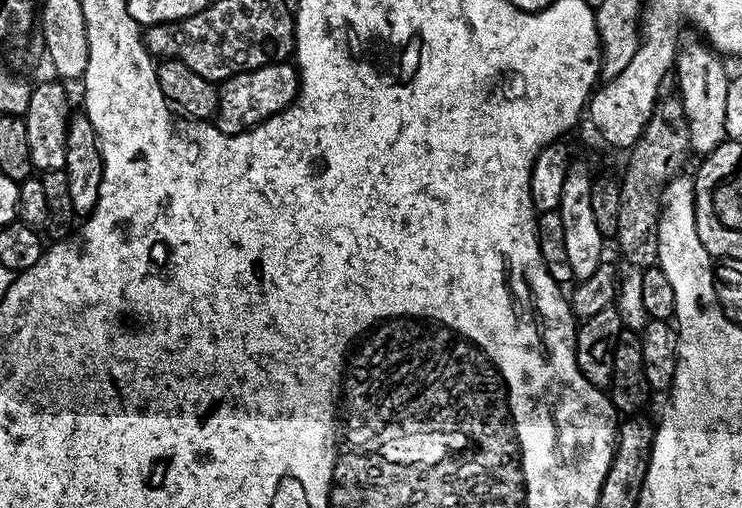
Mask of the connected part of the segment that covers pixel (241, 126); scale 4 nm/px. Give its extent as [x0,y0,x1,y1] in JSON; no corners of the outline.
[214,62,300,136]

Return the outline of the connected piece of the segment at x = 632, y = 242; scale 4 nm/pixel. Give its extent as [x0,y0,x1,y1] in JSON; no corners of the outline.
[614,97,690,268]

